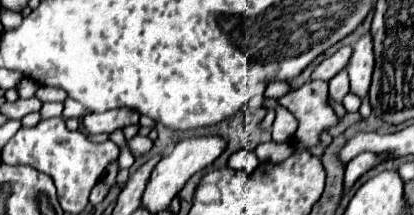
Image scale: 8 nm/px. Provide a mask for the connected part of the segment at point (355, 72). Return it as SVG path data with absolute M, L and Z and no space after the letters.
M372 34L360 36L360 40L352 48L352 58L348 62L348 74L350 74L350 90L364 98L368 94L368 84L372 78L374 68L374 52L372 52Z

